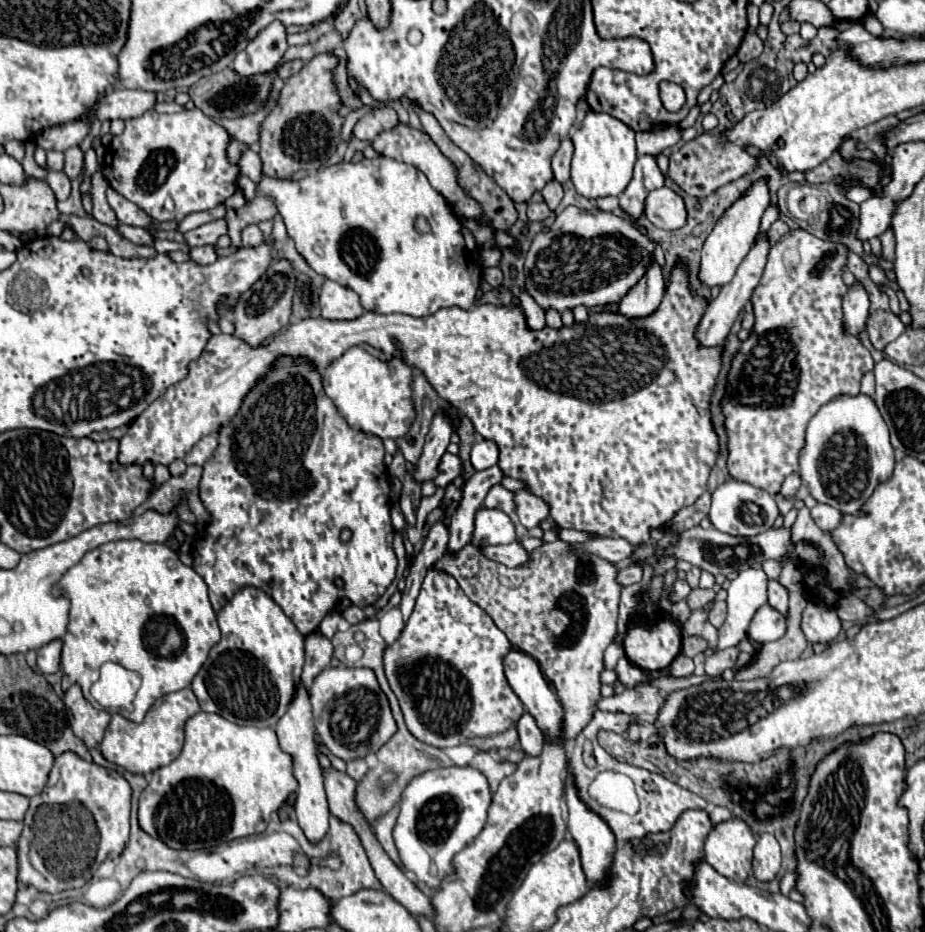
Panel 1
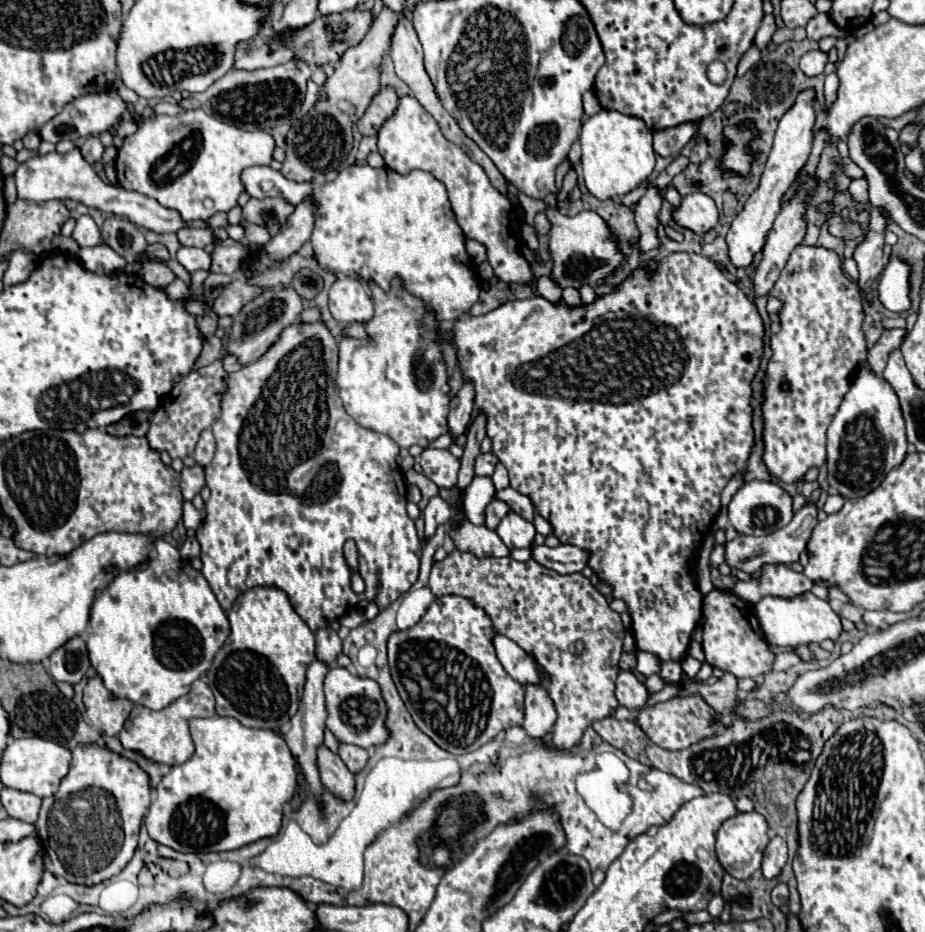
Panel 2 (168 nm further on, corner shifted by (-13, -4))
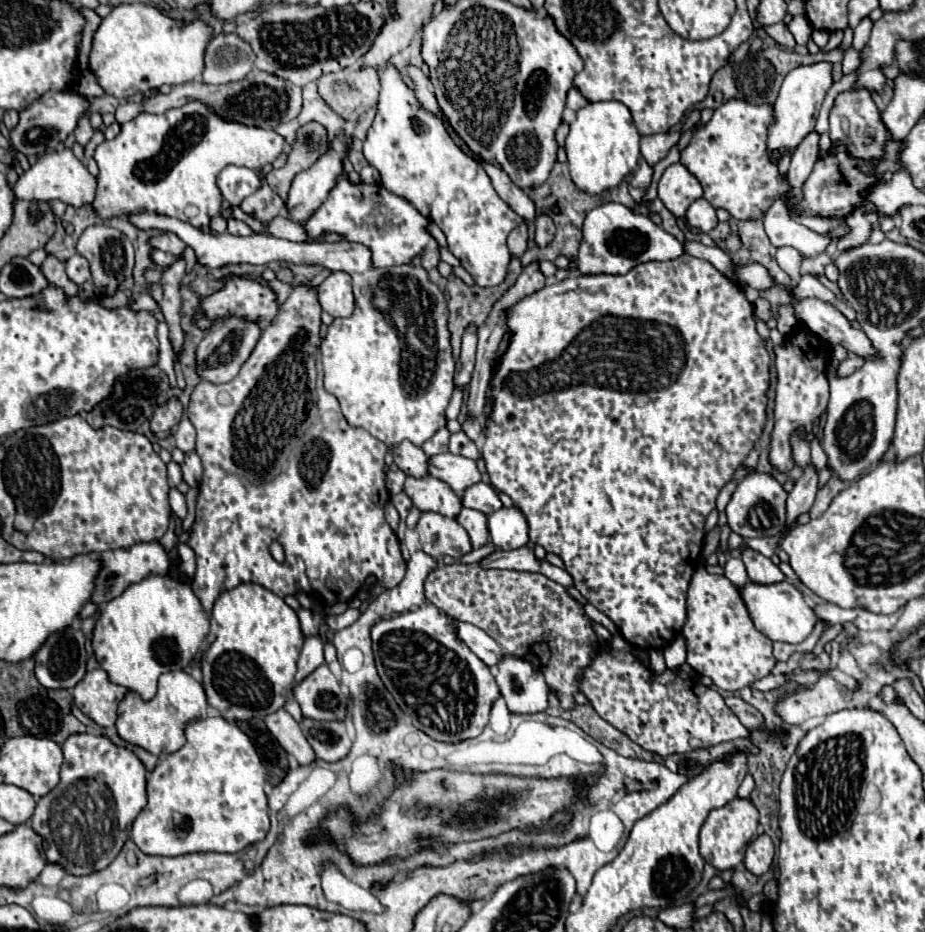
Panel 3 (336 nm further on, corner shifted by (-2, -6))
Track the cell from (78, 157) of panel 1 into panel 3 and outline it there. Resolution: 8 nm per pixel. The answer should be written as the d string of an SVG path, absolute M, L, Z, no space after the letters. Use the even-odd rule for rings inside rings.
M85 116L85 118L81 118L81 122L77 122L77 128L75 128L75 140L77 140L81 146L85 146L85 144L91 140L93 132L95 132L95 130L91 128L89 118Z

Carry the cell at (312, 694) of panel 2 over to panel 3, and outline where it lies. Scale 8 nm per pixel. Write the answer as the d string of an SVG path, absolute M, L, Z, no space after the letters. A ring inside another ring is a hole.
M319 634L305 638L303 648L301 648L301 656L299 656L299 662L297 662L297 674L295 674L297 682L301 682L317 666L321 666L325 662L325 658L323 658L323 646L325 646L325 642L323 642L323 638Z

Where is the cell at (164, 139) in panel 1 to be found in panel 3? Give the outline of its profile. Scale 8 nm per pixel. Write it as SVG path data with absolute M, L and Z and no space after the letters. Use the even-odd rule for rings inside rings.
M187 102L159 116L139 114L121 126L117 138L97 146L93 158L99 174L95 176L97 194L91 208L101 220L147 210L201 228L221 212L223 198L217 188L217 174L225 166L239 164L259 170L283 152L285 138L275 130L225 122L203 102Z

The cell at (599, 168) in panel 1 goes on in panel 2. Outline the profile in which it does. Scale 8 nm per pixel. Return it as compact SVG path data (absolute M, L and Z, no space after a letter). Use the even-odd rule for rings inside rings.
M602 110L582 124L582 170L584 182L592 196L598 200L618 198L638 188L654 170L652 132L640 118L624 116L614 110Z

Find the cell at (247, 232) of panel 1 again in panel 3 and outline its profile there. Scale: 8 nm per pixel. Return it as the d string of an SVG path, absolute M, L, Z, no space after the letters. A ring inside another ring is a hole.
M229 218L227 220L227 232L229 234L235 234L235 236L251 236L253 234L253 230L245 222L235 220L235 218Z

